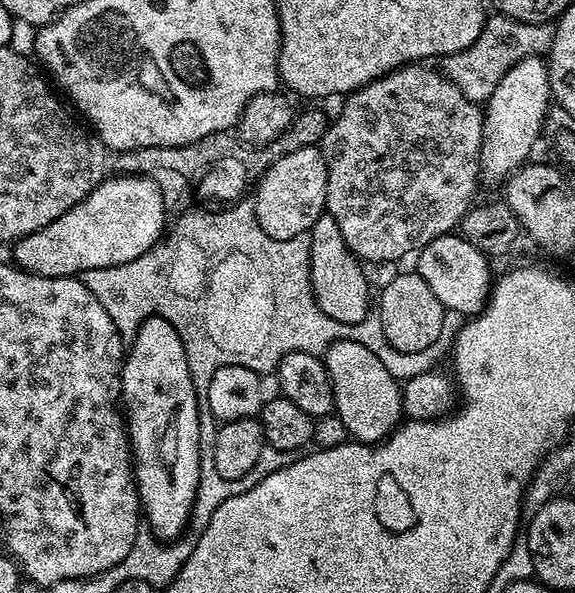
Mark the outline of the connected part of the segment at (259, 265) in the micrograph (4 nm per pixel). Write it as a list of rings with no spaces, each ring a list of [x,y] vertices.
[[[239,201],[225,209],[200,209],[190,211],[187,215],[177,216],[173,223],[178,227],[178,251],[174,251],[174,267],[170,267],[170,279],[166,279],[166,287],[182,287],[182,279],[190,279],[190,295],[194,295],[194,283],[198,283],[198,299],[202,299],[202,287],[206,287],[206,339],[198,339],[198,343],[190,343],[190,359],[188,369],[192,377],[194,390],[204,393],[212,381],[212,373],[216,369],[228,365],[240,365],[259,373],[277,372],[278,363],[288,353],[312,353],[321,356],[332,344],[341,339],[351,339],[360,345],[372,349],[380,361],[384,361],[384,369],[392,373],[392,377],[405,381],[425,371],[435,370],[438,358],[449,352],[454,345],[454,336],[462,328],[464,316],[455,311],[447,311],[444,317],[444,329],[440,329],[440,337],[420,353],[400,353],[400,349],[392,349],[388,345],[388,337],[384,337],[384,329],[376,317],[367,317],[362,323],[342,324],[320,310],[310,288],[310,236],[297,235],[288,241],[276,241],[260,229],[258,218],[254,212],[254,204],[250,201]]]

